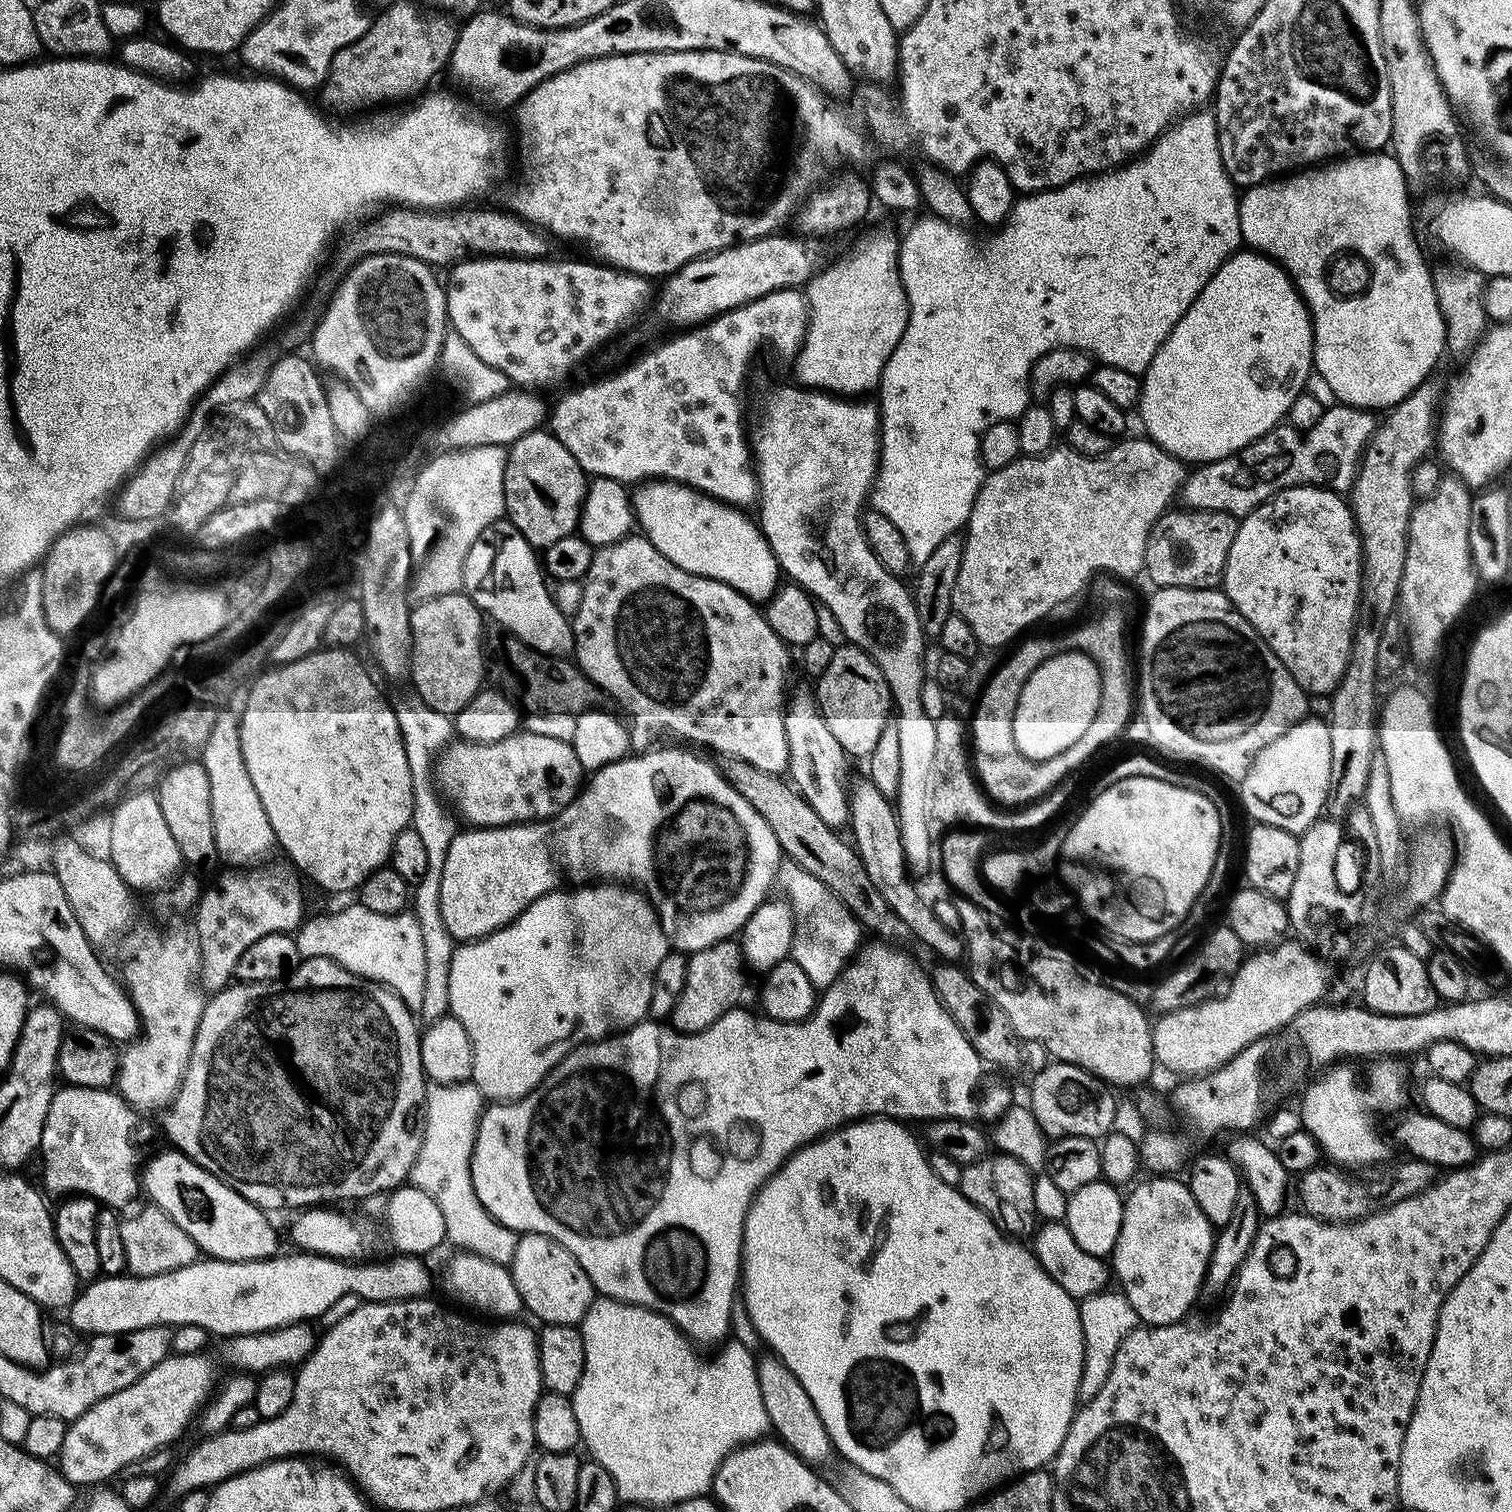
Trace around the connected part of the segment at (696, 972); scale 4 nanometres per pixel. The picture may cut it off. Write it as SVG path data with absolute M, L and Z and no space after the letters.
M729 938L688 956L686 986L674 1006L670 1017L671 1027L677 1032L701 1032L718 1022L727 1012L733 1011L744 992L744 950L741 941Z

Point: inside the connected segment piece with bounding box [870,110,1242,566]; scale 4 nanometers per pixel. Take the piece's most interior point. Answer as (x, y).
(1109, 264)

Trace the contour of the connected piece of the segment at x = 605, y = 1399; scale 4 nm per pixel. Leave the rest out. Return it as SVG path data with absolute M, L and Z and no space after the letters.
M607 1298L597 1299L590 1306L583 1320L578 1325L584 1336L586 1346L586 1366L582 1370L582 1378L576 1391L570 1399L574 1406L574 1414L578 1414L578 1426L583 1447L588 1447L587 1455L597 1460L614 1478L616 1495L625 1505L681 1504L684 1500L693 1500L695 1496L708 1496L712 1490L712 1483L720 1463L736 1448L743 1444L750 1444L754 1440L761 1439L769 1431L768 1415L766 1414L766 1402L762 1400L762 1390L758 1384L758 1370L756 1369L757 1357L744 1344L732 1344L728 1342L719 1349L720 1352L713 1360L703 1360L694 1347L693 1341L689 1340L671 1320L666 1319L660 1312L652 1312L649 1308L643 1308L637 1304L624 1304L620 1300Z

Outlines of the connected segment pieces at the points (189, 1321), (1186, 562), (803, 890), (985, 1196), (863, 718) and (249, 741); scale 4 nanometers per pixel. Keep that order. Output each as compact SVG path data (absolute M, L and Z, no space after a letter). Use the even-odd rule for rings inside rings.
M303 1250L293 1253L284 1252L270 1259L243 1260L236 1263L214 1258L198 1258L194 1263L158 1275L102 1276L87 1283L83 1290L77 1293L75 1302L69 1305L66 1318L73 1329L84 1336L128 1333L130 1330L145 1329L146 1326L154 1325L196 1325L202 1326L209 1335L231 1338L315 1320L314 1318L324 1315L350 1294L358 1296L356 1298L361 1301L370 1302L421 1299L431 1293L429 1290L432 1286L432 1276L421 1257L396 1254L393 1255L394 1258L382 1262L360 1264L364 1262L349 1262L339 1257L318 1255Z
M1169 510L1150 530L1144 572L1156 588L1216 588L1224 579L1226 558L1234 546L1237 517L1225 512Z
M781 863L780 871L776 873L776 884L784 887L783 895L790 901L792 910L798 917L791 959L796 960L802 970L806 970L806 978L810 978L810 982L817 989L830 987L861 947L862 925L837 900L836 895L829 892L826 885L818 882L814 874L802 870L796 864Z
M987 1154L960 1169L960 1192L998 1225L1000 1231L1013 1237L1031 1237L1038 1227L1034 1204L1034 1176L1018 1158ZM994 1155L994 1156L993 1156Z
M850 643L835 647L826 672L816 680L814 693L822 715L838 718L841 726L838 726L836 733L847 755L861 758L871 755L878 738L881 737L881 724L888 710L885 705L888 691L888 680L865 651Z
M317 650L306 658L295 660L289 664L273 667L268 672L255 677L256 685L248 696L248 705L242 709L240 719L240 746L244 755L244 764L253 780L254 789L258 792L262 806L273 827L275 843L284 847L289 861L305 877L309 876L320 888L328 892L348 892L359 889L361 882L374 870L385 867L389 863L394 846L394 838L412 823L412 786L410 765L407 762L406 750L403 748L403 736L399 732L398 720L392 708L389 697L380 693L378 685L372 681L372 676L351 656L348 650Z

